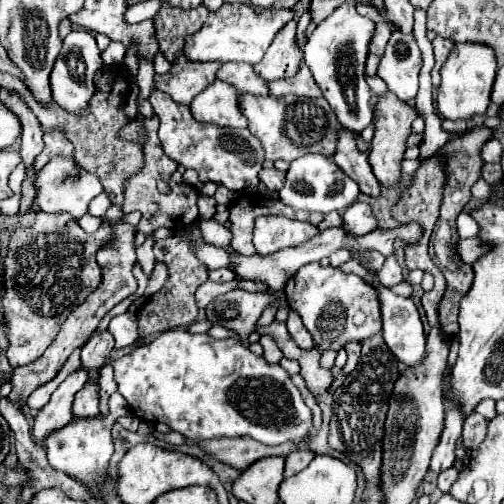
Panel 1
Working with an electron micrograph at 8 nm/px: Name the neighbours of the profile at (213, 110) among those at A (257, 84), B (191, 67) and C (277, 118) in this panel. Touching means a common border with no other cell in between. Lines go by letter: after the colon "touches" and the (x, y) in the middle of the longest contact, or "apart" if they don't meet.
A: touches (230, 84)
B: touches (203, 90)
C: touches (242, 111)

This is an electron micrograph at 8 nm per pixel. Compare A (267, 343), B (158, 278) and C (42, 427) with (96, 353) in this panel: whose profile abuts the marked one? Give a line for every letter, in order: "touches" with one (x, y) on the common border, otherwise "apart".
A: apart
B: apart
C: touches (85, 373)

